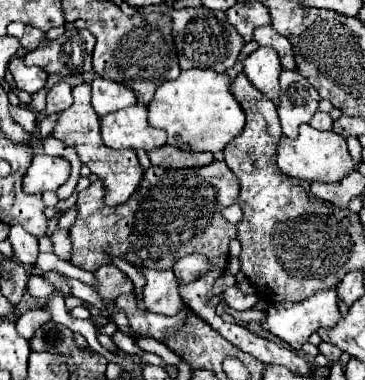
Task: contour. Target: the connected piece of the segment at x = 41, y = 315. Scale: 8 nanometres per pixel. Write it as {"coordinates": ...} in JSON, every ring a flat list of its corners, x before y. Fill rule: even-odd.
{"coordinates":[[31,308,31,310,23,312,23,314,17,318,17,332,19,332,25,340,29,340,29,338,35,334,35,330,37,330,41,324,45,324,47,320,51,320,51,316,49,316,45,310,41,310,41,308]]}

